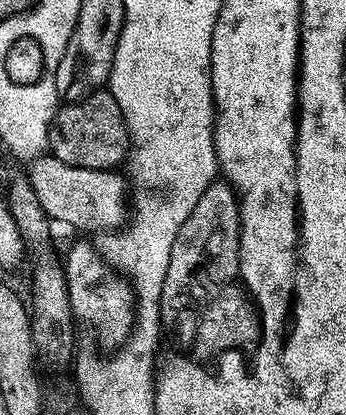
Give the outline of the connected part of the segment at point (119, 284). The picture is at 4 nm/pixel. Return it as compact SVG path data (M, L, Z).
M74 244L70 248L70 253L64 256L64 269L66 273L66 289L70 291L70 310L73 319L79 325L87 324L88 327L98 332L101 340L107 344L107 349L113 350L130 336L130 331L134 329L136 319L136 301L134 299L134 287L129 280L111 268L106 262L106 257L102 255L97 247L90 244Z

